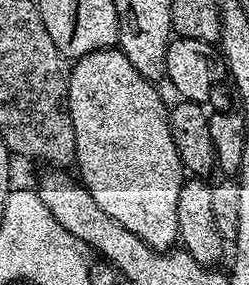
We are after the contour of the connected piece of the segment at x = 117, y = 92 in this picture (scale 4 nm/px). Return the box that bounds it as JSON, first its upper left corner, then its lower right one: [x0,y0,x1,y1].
[66,49,184,252]

